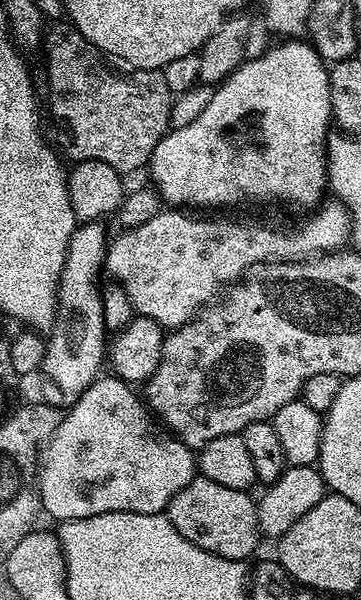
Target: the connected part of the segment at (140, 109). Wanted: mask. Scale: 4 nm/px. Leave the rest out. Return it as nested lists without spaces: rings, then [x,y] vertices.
[[[72,26],[66,28],[54,28],[45,33],[44,36],[44,53],[46,52],[46,80],[50,83],[50,112],[71,132],[70,141],[66,144],[65,155],[71,156],[71,161],[95,160],[96,162],[108,162],[108,166],[112,166],[112,170],[129,174],[129,172],[138,172],[149,165],[152,154],[156,150],[156,146],[170,131],[170,108],[172,103],[172,93],[168,90],[168,82],[164,82],[161,71],[158,70],[134,70],[129,74],[131,76],[121,76],[118,72],[113,72],[106,63],[107,57],[99,52],[96,46],[92,46],[92,42],[88,42],[88,38],[84,38],[84,34],[80,34]]]

